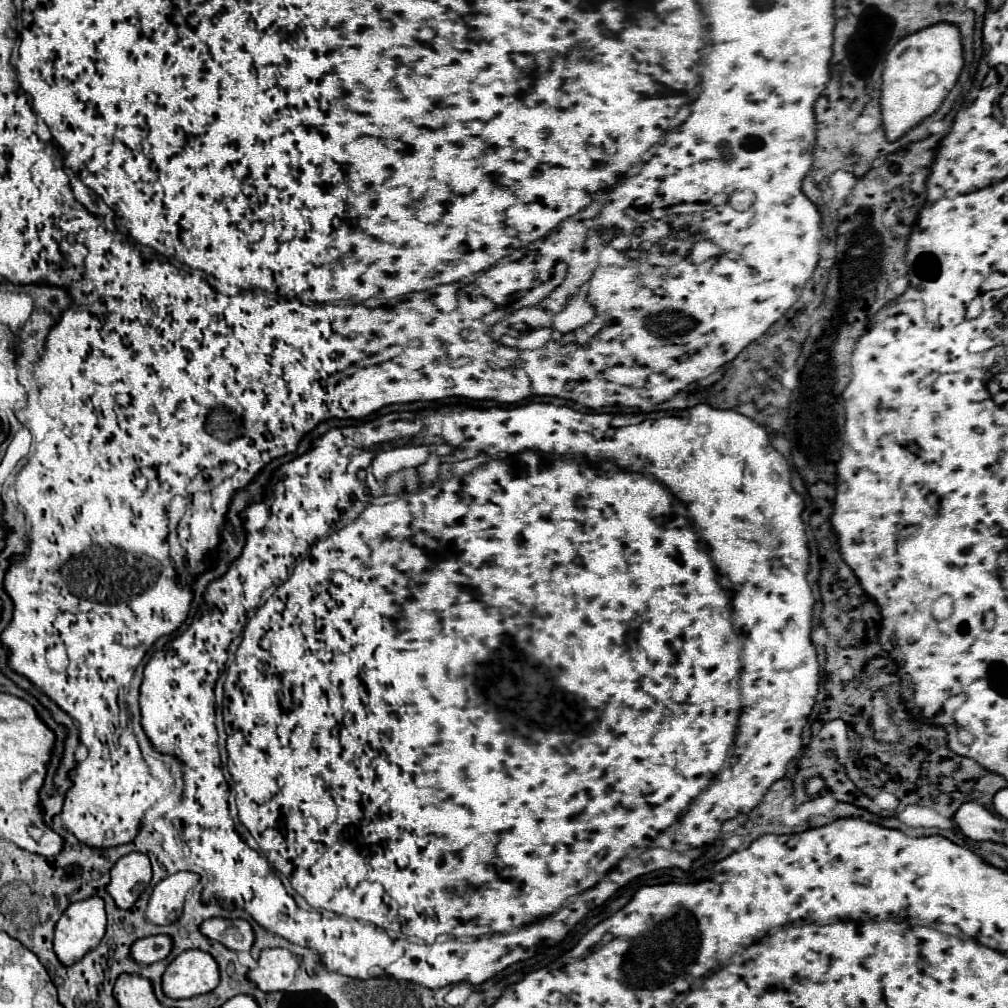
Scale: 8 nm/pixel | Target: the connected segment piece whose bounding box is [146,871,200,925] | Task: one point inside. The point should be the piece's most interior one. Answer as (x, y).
(165, 904)

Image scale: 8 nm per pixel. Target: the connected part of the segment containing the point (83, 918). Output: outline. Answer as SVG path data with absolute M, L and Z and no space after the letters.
M90 897L70 905L54 931L54 953L60 963L70 967L78 963L88 951L96 949L104 937L106 913L98 897Z

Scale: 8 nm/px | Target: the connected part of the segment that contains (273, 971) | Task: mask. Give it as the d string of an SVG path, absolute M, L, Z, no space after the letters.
M264 949L260 951L256 969L250 969L246 977L264 993L284 991L294 977L298 975L300 967L296 959L286 949Z

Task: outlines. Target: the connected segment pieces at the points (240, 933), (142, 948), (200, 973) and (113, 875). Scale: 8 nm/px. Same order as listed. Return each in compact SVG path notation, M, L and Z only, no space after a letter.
M208 919L200 925L200 933L232 951L250 951L254 943L252 927L244 919Z
M154 935L154 937L144 937L132 943L130 947L130 957L136 963L156 963L166 959L170 953L170 937L168 935Z
M184 951L162 975L162 991L170 999L190 999L210 993L220 981L220 969L204 951Z
M128 853L120 857L110 869L110 883L106 891L114 899L116 907L130 909L138 895L148 887L152 879L152 867L144 853Z

